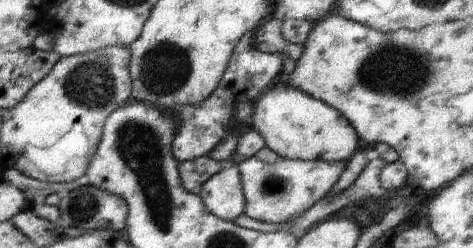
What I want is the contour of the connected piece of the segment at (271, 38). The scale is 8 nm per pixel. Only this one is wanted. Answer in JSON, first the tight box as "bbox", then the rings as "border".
{"bbox":[256,18,302,60],"border":[[[272,18],[259,27],[256,46],[263,53],[272,53],[288,56],[292,60],[298,60],[302,56],[302,46],[292,46],[282,36],[282,21]]]}

